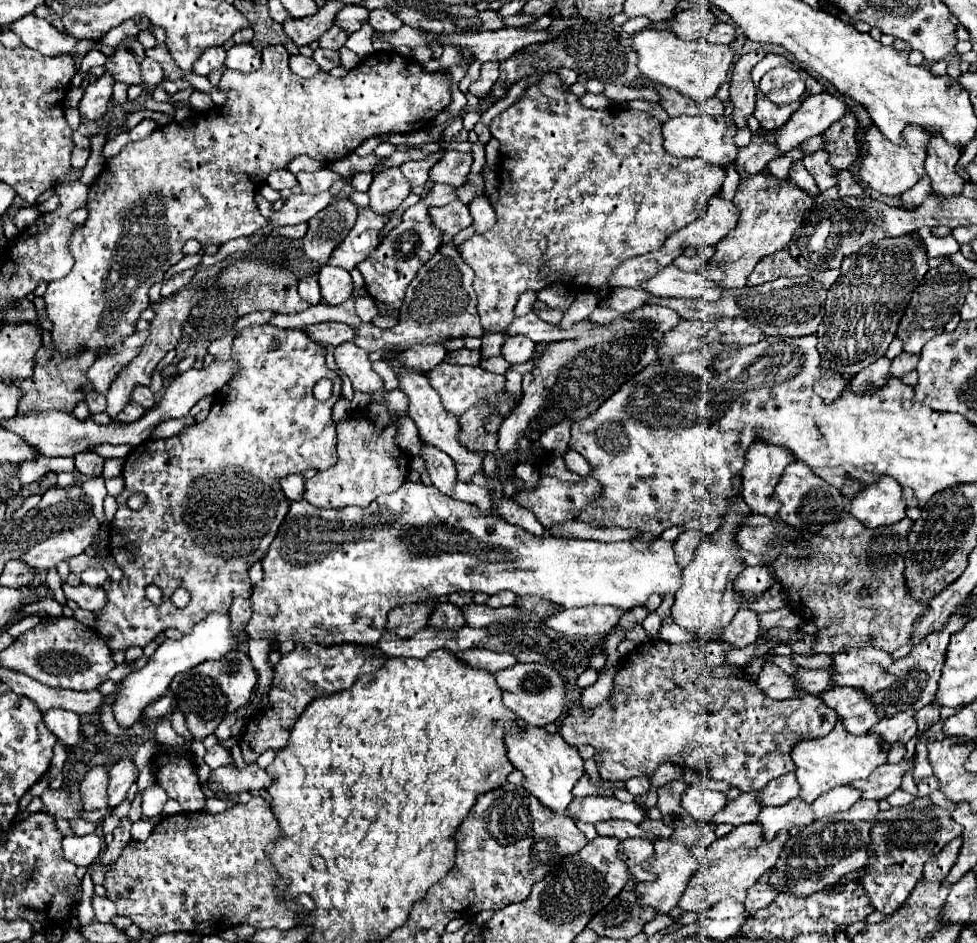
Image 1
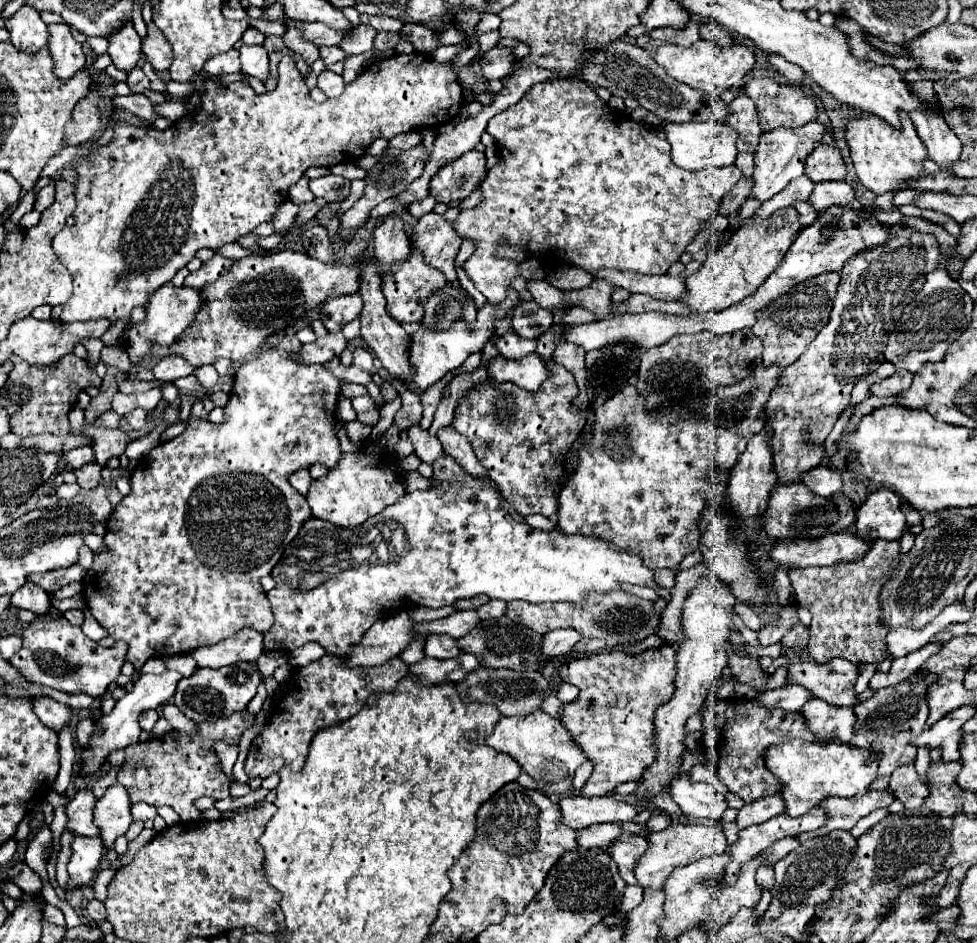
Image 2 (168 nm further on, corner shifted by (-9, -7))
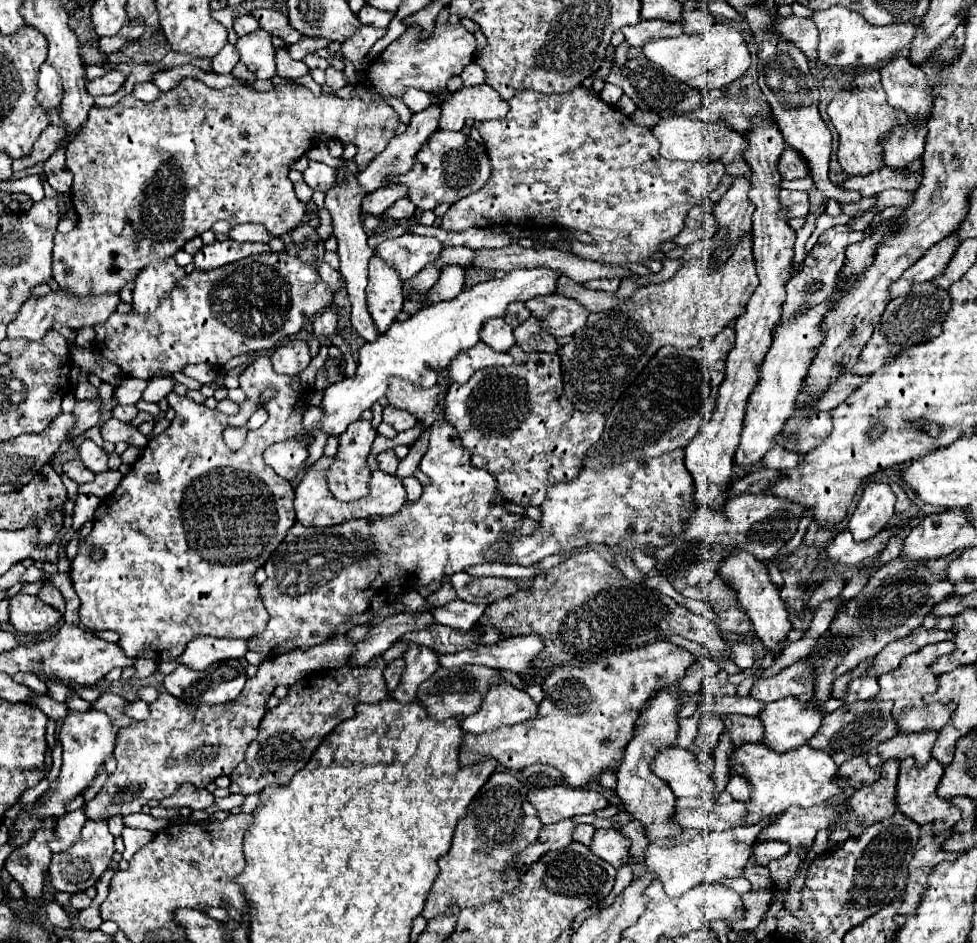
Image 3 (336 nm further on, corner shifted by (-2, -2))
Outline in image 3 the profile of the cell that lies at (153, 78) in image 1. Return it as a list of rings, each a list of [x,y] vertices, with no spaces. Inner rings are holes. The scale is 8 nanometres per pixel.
[[[111,70],[95,80],[89,80],[85,86],[91,96],[101,96],[101,94],[115,94],[123,82],[125,82],[125,76],[119,70]]]

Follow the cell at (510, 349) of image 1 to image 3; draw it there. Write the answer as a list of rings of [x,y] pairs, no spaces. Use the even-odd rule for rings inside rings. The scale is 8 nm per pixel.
[[[491,318],[491,320],[487,320],[483,324],[479,336],[495,352],[507,352],[511,346],[515,346],[513,328],[505,322],[505,318]]]

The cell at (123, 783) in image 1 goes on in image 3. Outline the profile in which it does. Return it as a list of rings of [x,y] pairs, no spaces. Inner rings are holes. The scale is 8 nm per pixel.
[[[87,820],[87,824],[83,826],[83,832],[81,832],[81,838],[69,850],[51,856],[49,876],[51,876],[53,888],[61,890],[61,892],[75,894],[79,890],[87,890],[87,888],[95,886],[99,876],[109,868],[113,852],[115,852],[113,836],[111,836],[109,828],[107,828],[107,822],[105,820],[99,820],[99,822]]]

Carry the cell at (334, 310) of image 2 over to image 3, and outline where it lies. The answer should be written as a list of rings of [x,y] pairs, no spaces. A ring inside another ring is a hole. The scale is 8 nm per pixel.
[[[327,310],[313,320],[313,336],[333,336],[337,330],[337,312]]]

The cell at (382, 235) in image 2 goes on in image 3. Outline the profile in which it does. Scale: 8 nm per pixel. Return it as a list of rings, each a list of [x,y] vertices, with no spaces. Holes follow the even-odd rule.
[[[373,256],[369,260],[369,286],[367,286],[367,310],[371,314],[371,318],[375,320],[377,332],[385,334],[389,330],[389,326],[395,322],[397,314],[403,308],[403,292],[399,292],[401,288],[401,280],[399,276],[395,276],[395,270],[389,268],[389,264],[379,262],[377,256]]]

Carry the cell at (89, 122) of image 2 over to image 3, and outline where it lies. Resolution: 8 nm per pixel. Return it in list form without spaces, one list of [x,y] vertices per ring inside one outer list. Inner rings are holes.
[[[47,126],[41,132],[39,140],[33,144],[31,152],[19,160],[13,160],[13,172],[21,172],[21,170],[27,170],[27,168],[33,168],[33,166],[45,162],[55,152],[61,138],[63,138],[61,126]]]

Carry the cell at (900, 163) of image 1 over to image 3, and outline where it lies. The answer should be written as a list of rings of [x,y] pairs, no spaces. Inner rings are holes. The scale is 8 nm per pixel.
[[[871,70],[863,76],[857,76],[849,88],[837,92],[827,106],[827,114],[839,134],[837,160],[843,166],[843,170],[851,176],[867,176],[879,170],[883,166],[881,162],[883,138],[887,136],[887,132],[891,132],[891,128],[905,124],[909,120],[903,110],[891,108],[887,104],[887,96],[879,80],[879,70]]]

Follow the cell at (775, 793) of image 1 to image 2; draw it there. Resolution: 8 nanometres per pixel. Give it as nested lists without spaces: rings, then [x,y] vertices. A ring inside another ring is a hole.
[[[774,793],[770,797],[762,797],[762,799],[754,801],[754,803],[744,805],[738,811],[736,825],[738,825],[738,829],[746,829],[750,825],[758,825],[758,823],[764,823],[764,821],[776,817],[784,809],[786,809],[786,801],[782,799],[782,793]]]

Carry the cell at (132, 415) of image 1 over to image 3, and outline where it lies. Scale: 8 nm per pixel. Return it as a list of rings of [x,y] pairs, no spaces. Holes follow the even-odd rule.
[[[117,406],[115,410],[113,410],[113,416],[117,418],[117,420],[121,420],[121,422],[131,422],[135,416],[137,416],[137,408],[135,406]]]

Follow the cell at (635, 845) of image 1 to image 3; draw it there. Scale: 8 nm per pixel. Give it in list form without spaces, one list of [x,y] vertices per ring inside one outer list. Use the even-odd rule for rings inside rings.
[[[595,830],[589,850],[603,858],[605,862],[613,864],[613,868],[621,868],[629,862],[629,846],[631,840],[627,840],[619,830]]]

